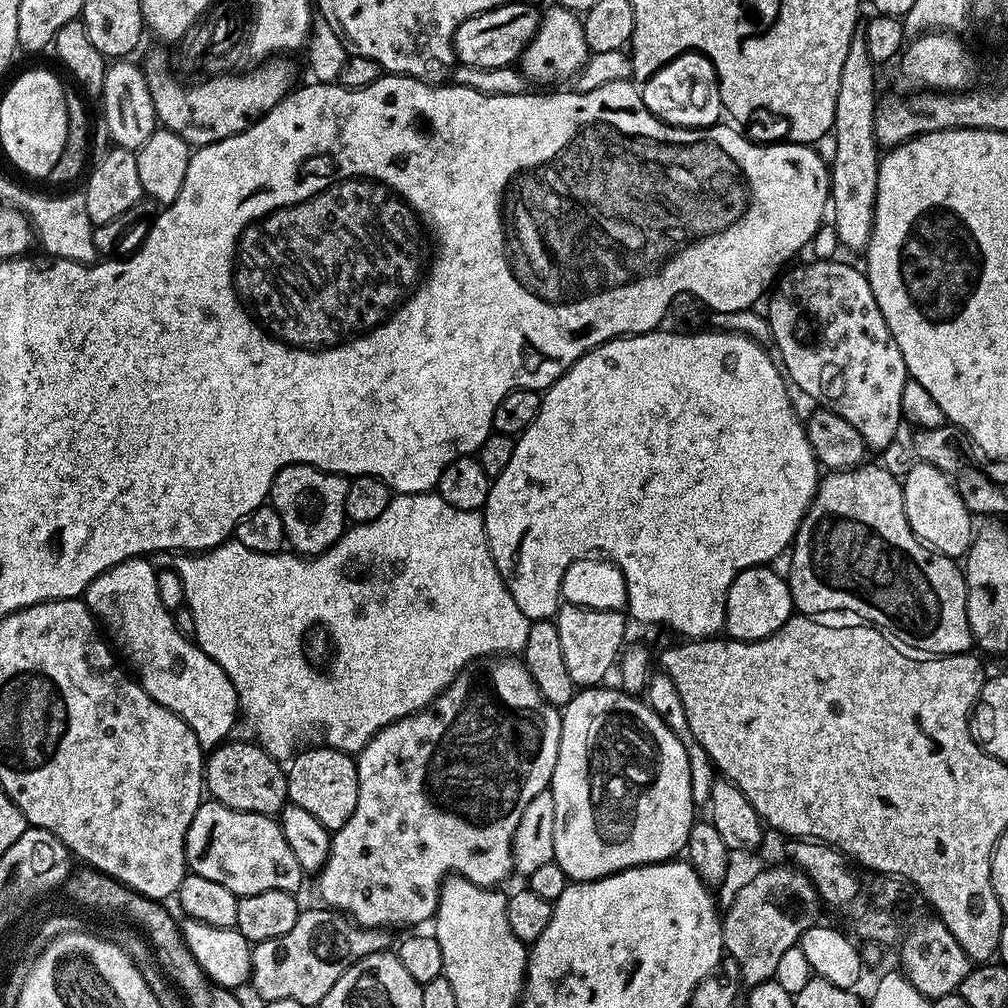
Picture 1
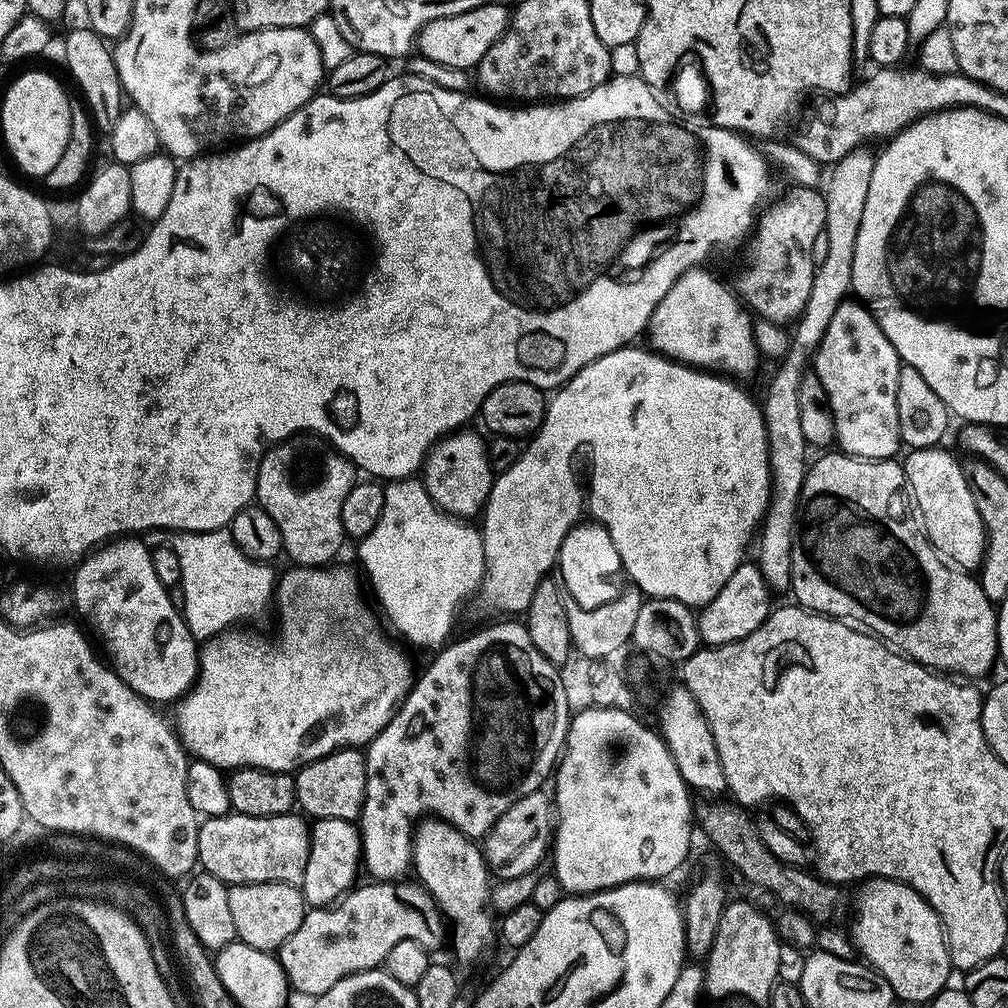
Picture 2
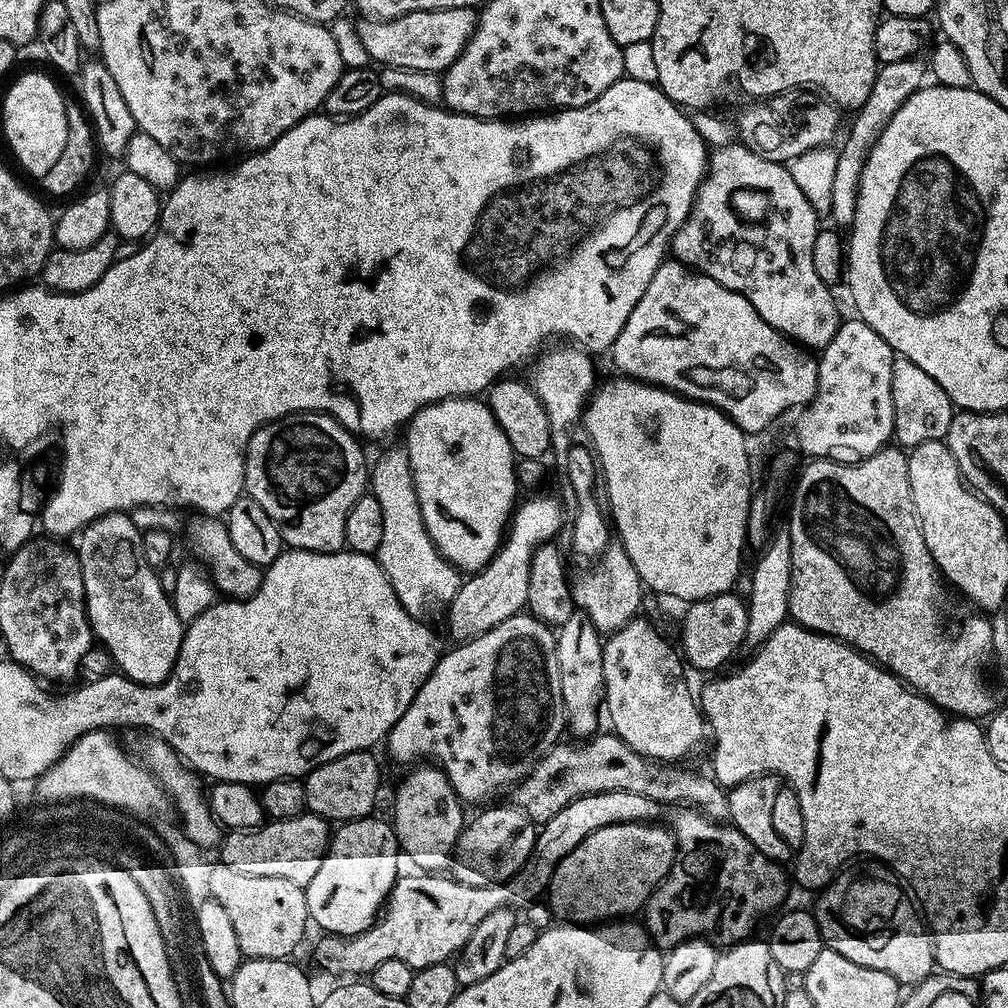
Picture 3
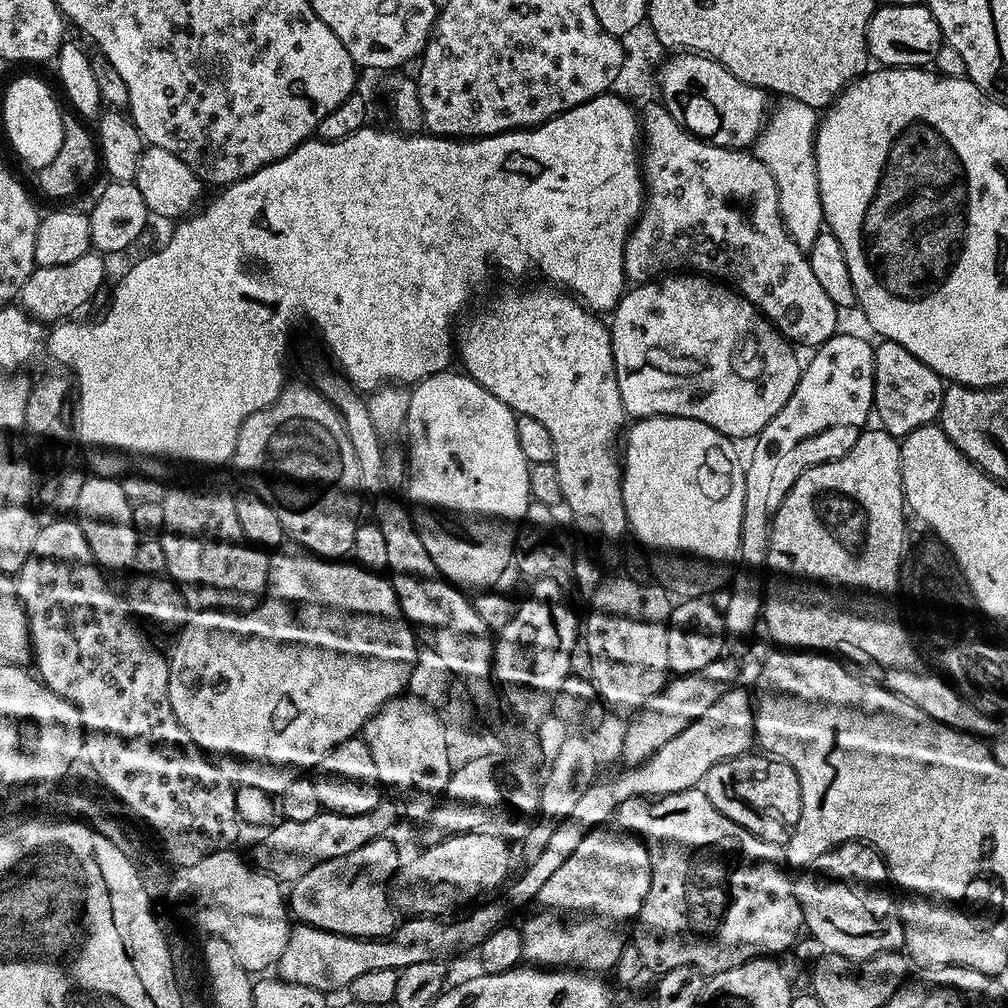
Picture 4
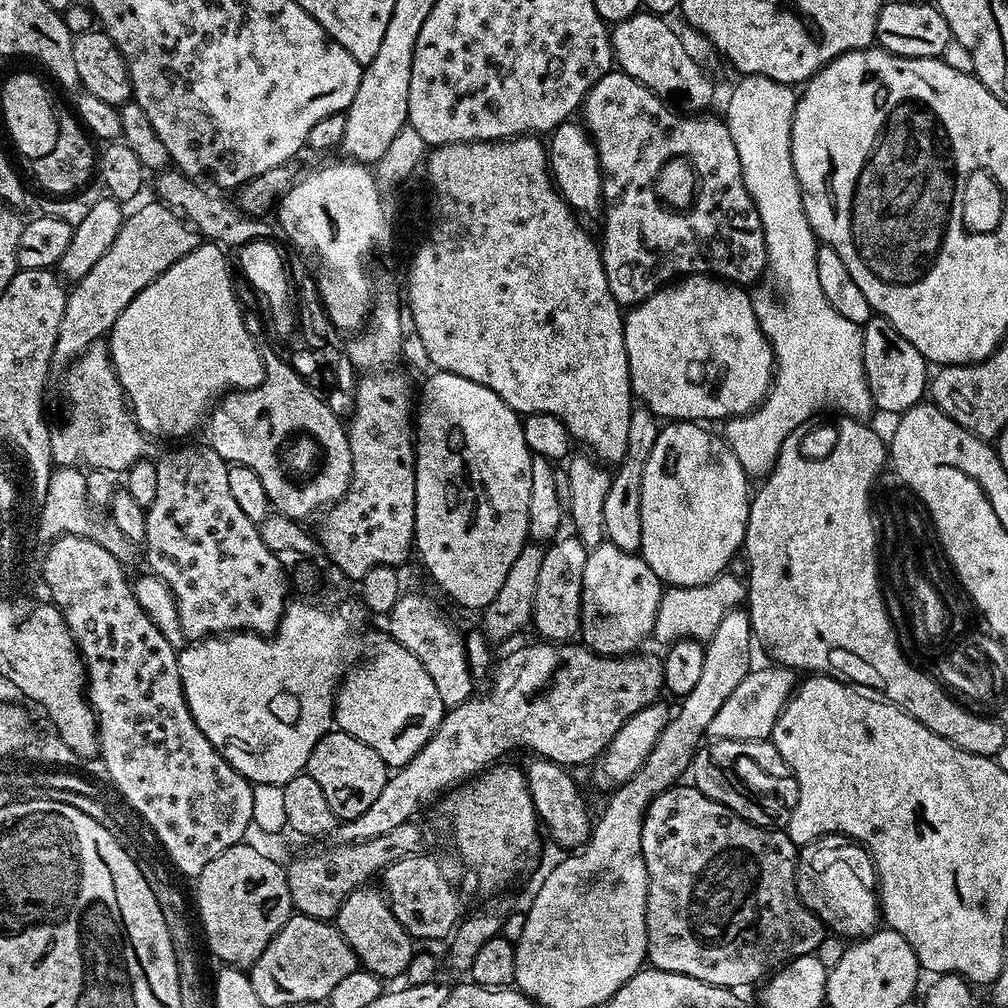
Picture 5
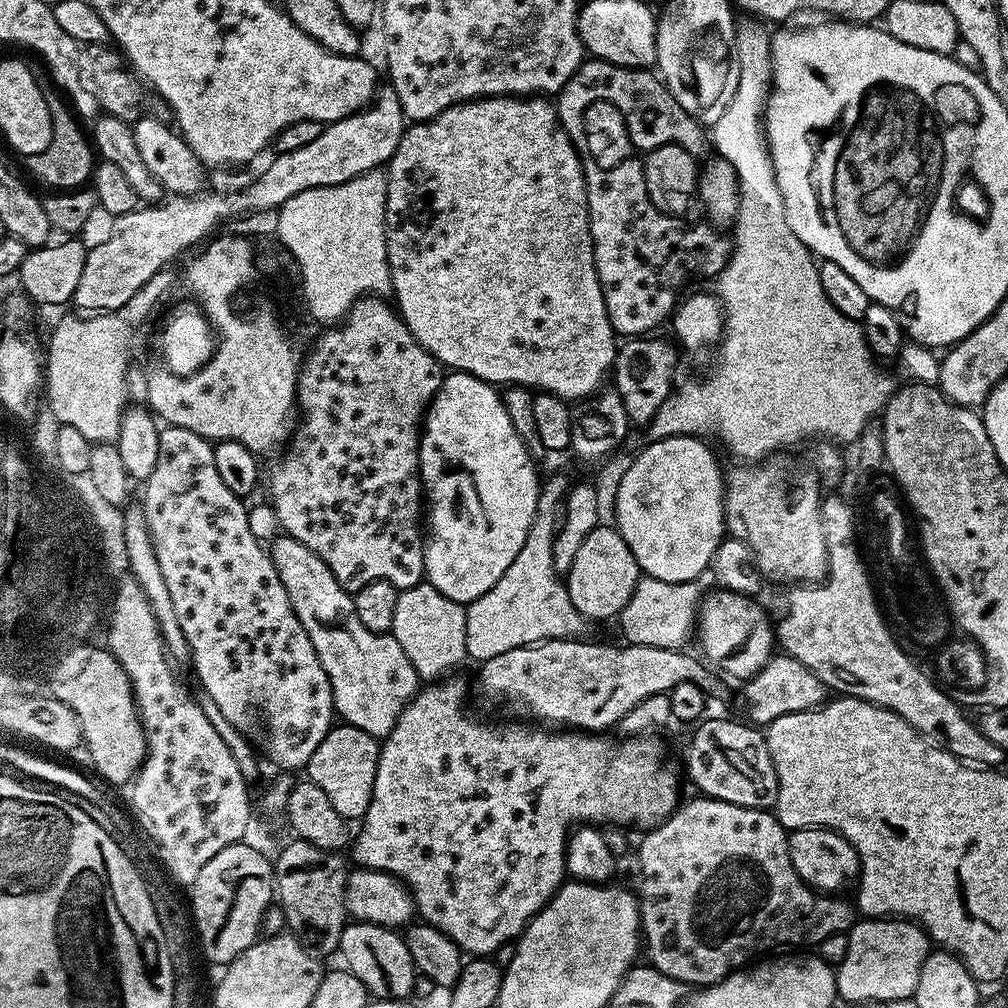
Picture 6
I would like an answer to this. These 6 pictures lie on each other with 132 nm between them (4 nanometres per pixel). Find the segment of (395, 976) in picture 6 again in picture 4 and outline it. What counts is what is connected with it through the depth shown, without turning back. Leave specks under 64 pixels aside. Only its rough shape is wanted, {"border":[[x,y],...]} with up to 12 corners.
{"border":[[381,838],[331,865],[307,923],[396,931],[400,852]]}

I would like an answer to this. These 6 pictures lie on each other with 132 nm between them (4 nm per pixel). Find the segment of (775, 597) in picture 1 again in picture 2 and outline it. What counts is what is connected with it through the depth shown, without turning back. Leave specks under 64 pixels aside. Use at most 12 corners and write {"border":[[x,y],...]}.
{"border":[[756,562],[699,609],[701,641],[754,634],[774,607]]}

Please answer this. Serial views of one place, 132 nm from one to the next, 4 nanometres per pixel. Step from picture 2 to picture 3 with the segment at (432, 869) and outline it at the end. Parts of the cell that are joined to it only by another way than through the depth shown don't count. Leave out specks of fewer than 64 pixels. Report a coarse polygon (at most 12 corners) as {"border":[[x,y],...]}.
{"border":[[416,766],[396,788],[401,853],[440,874],[465,805],[448,775]]}

